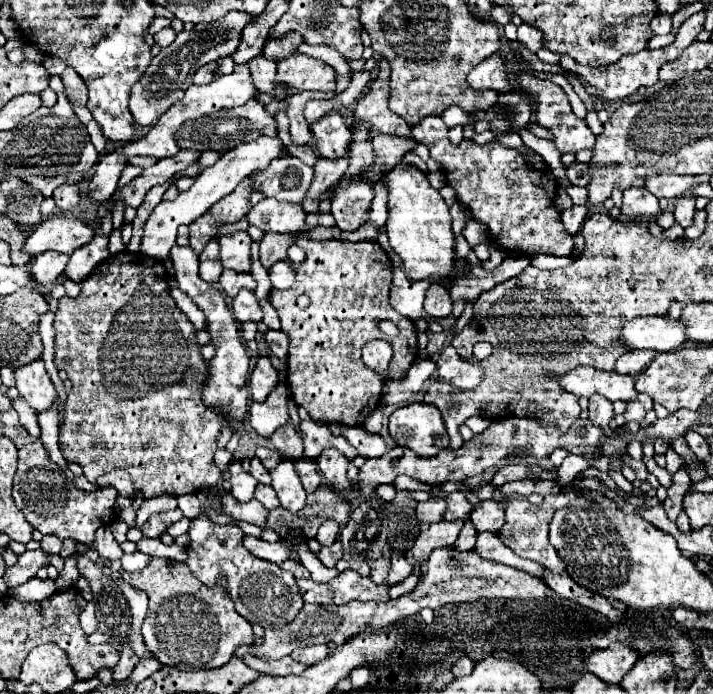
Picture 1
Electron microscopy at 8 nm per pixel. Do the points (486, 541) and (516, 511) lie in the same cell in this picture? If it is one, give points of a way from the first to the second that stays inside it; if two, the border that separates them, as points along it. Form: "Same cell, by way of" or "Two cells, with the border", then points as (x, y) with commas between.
Two cells, with the border (496, 533), (501, 542), (511, 548), (517, 556), (544, 565), (547, 568), (546, 571)

